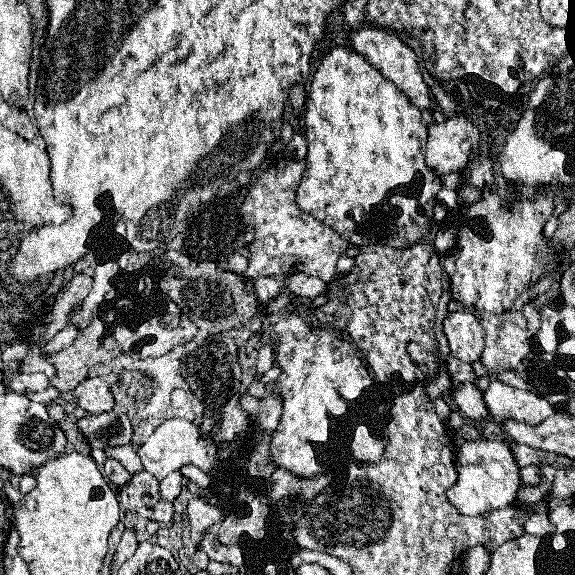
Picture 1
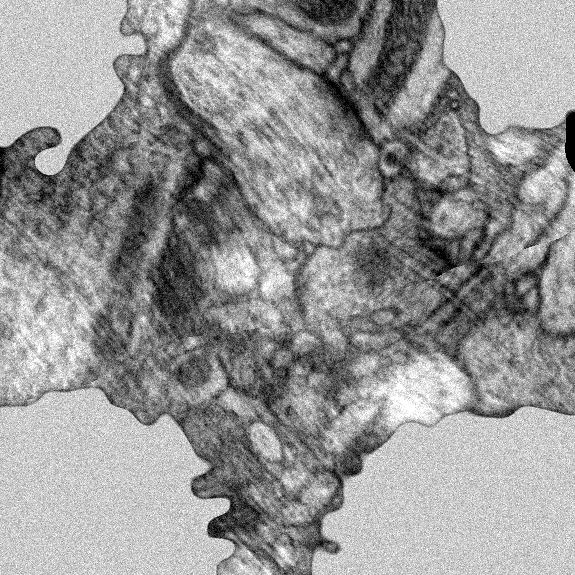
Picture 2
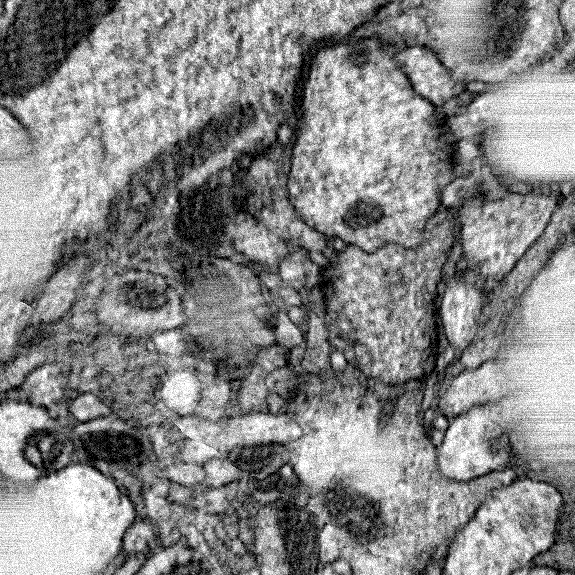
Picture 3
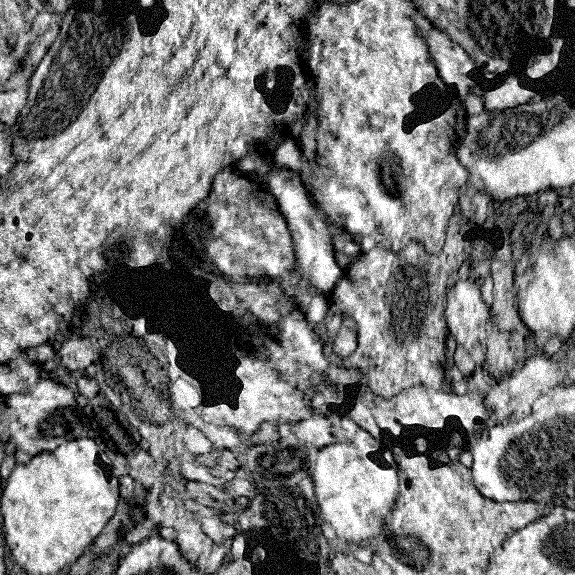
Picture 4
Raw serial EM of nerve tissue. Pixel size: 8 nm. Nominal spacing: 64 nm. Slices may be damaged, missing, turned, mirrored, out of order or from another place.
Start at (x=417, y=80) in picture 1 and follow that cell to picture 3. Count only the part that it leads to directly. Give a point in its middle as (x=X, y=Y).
(x=428, y=77)

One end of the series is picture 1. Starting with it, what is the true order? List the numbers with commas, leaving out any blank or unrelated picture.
1, 3, 2, 4

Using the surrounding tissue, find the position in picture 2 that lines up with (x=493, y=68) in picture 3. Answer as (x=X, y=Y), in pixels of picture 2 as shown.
(x=346, y=23)

